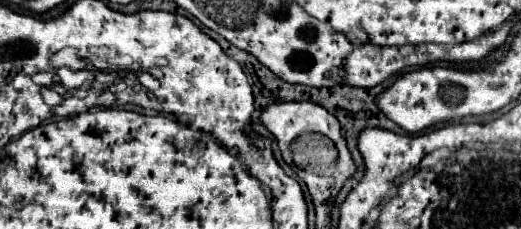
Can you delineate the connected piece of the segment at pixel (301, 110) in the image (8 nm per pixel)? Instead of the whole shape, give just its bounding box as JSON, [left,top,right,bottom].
[260,102,356,178]

